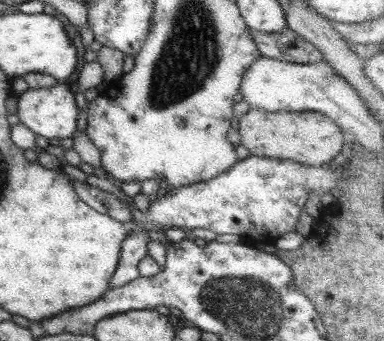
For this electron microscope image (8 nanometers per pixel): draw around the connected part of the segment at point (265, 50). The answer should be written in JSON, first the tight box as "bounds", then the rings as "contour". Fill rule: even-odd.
{"bounds":[249,26,320,64],"contour":[[[285,26],[283,30],[265,34],[249,29],[249,37],[264,58],[273,58],[280,62],[293,64],[319,64],[320,53],[307,40],[303,40],[296,32]]]}

